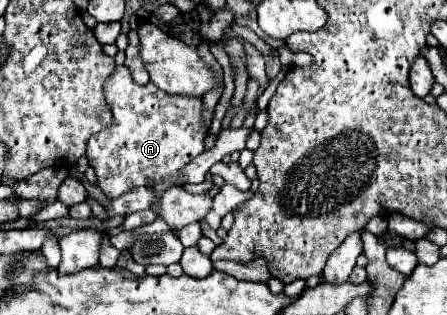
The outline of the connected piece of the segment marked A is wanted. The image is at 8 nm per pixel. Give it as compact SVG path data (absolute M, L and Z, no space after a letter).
M121 65L105 81L105 101L109 103L113 111L113 125L89 139L87 159L89 159L89 165L97 173L97 187L107 195L107 199L121 197L135 187L145 187L149 181L157 185L171 177L179 177L181 169L189 161L193 161L193 157L205 151L205 137L209 129L203 123L203 99L201 97L169 95L161 91L159 87L155 87L151 81L147 85L137 85L135 81L131 81L129 69Z

